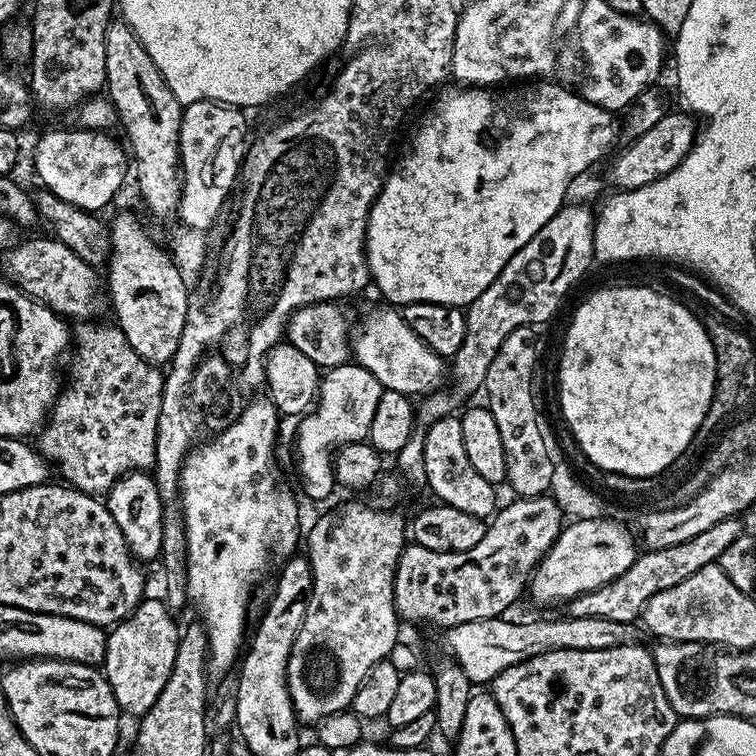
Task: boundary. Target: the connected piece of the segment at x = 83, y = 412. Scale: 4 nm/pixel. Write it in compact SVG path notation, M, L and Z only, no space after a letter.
M84 322L74 332L72 377L56 398L46 423L39 429L38 451L53 469L61 472L63 483L79 492L104 494L130 472L151 469L156 462L158 416L162 410L165 373L137 354L115 323Z

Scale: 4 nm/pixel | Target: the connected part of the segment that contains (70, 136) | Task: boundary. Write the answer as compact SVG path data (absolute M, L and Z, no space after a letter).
M77 131L46 133L36 144L36 172L47 191L87 212L99 213L100 208L106 207L124 184L124 152L118 141L108 137L107 131Z

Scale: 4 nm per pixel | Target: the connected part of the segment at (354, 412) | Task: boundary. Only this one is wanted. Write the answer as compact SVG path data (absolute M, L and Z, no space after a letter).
M349 362L327 369L320 378L314 407L299 417L300 441L296 452L300 455L300 476L304 479L304 492L312 500L324 500L337 487L334 471L334 450L341 444L359 444L367 441L370 422L374 422L374 409L381 394L378 378L361 364Z

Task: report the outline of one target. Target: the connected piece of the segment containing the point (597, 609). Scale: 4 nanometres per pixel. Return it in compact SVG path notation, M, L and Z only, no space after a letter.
M736 518L723 520L686 542L678 542L674 546L658 550L641 551L630 570L626 570L626 574L618 574L618 578L606 582L606 586L598 586L598 590L590 590L573 598L567 605L567 615L574 618L610 618L610 622L623 624L639 621L644 607L650 602L650 598L654 598L654 594L662 594L662 590L678 586L678 582L690 578L690 574L698 574L702 566L717 563L722 552L742 535L740 522Z

